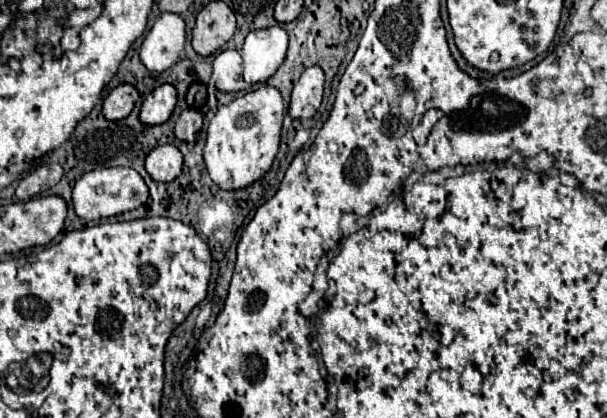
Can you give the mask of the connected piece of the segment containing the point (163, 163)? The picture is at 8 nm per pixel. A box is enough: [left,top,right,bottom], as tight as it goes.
[146,144,182,182]

